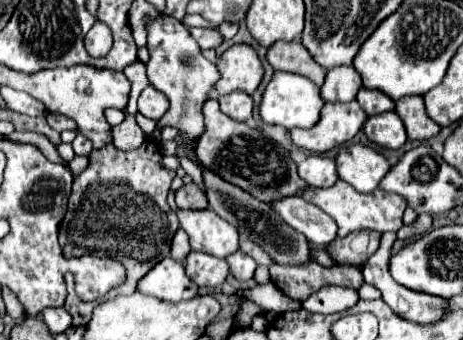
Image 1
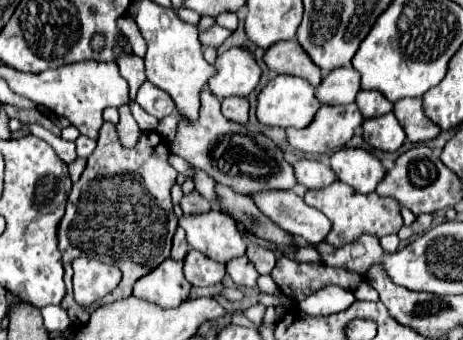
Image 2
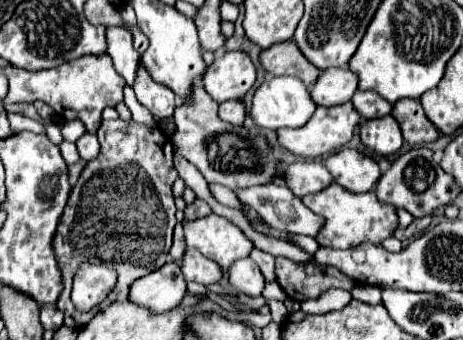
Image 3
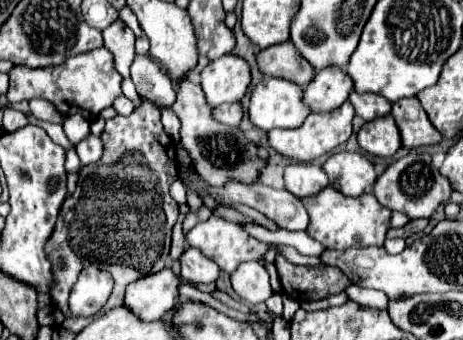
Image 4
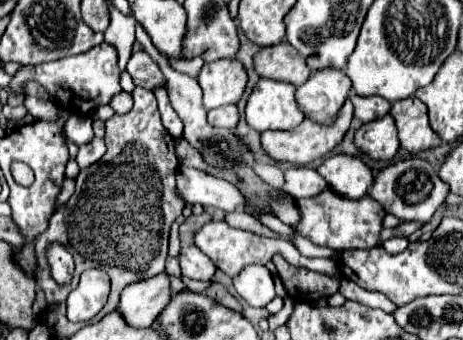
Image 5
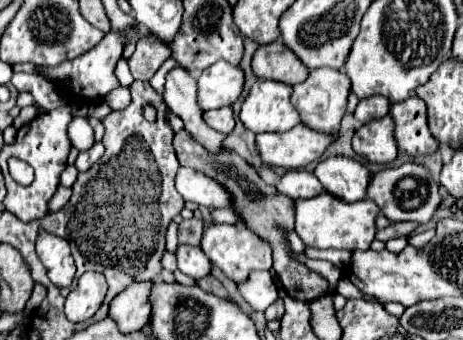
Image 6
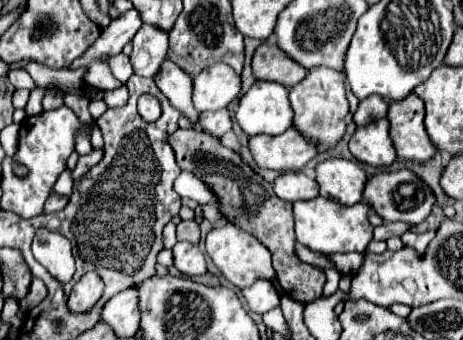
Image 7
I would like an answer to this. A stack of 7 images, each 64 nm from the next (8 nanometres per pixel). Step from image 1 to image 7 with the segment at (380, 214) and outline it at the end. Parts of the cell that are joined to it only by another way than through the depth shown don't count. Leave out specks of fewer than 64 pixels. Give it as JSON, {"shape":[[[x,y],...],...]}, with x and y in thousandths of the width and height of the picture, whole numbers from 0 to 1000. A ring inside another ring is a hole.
{"shape":[[[674,582],[661,594],[635,594],[635,653],[639,706],[687,747],[730,747],[730,741],[786,741],[803,706],[803,665],[795,653],[795,606],[786,594],[743,612],[713,582]]]}

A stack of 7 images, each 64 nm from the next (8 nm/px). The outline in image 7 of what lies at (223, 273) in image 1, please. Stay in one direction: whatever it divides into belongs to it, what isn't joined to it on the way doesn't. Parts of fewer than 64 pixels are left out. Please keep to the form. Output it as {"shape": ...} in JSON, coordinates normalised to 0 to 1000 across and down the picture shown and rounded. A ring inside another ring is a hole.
{"shape":[[[380,712],[371,747],[376,747],[376,782],[389,794],[389,806],[406,818],[445,806],[445,759],[428,724],[406,712]]]}

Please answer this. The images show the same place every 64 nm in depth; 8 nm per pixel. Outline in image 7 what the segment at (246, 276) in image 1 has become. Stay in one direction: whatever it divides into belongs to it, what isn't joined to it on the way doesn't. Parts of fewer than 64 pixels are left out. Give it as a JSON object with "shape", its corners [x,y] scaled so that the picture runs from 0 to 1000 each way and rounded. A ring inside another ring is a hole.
{"shape":[[[557,824],[553,835],[544,835],[544,847],[523,853],[523,865],[527,865],[540,912],[553,924],[575,924],[579,912],[592,912],[605,900],[600,853],[579,824]]]}

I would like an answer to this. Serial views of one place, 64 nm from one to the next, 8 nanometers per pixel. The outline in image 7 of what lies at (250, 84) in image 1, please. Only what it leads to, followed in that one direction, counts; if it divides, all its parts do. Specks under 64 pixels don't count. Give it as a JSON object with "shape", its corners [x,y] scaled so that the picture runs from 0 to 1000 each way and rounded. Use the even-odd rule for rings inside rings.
{"shape":[[[462,188],[432,212],[419,235],[415,300],[428,329],[479,324],[518,271],[518,224],[492,200],[492,188]]]}

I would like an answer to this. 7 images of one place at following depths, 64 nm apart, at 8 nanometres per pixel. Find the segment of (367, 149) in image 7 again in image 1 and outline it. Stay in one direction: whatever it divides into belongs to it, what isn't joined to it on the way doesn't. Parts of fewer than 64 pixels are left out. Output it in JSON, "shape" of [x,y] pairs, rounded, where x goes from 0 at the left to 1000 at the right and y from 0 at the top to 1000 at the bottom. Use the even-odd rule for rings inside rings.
{"shape":[[[829,329],[795,347],[786,365],[786,394],[808,424],[842,441],[860,441],[877,418],[877,382],[855,329]]]}

